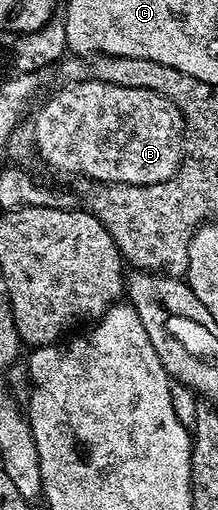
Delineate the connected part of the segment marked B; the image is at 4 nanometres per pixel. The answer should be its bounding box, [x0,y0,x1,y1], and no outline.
[33,79,185,186]

